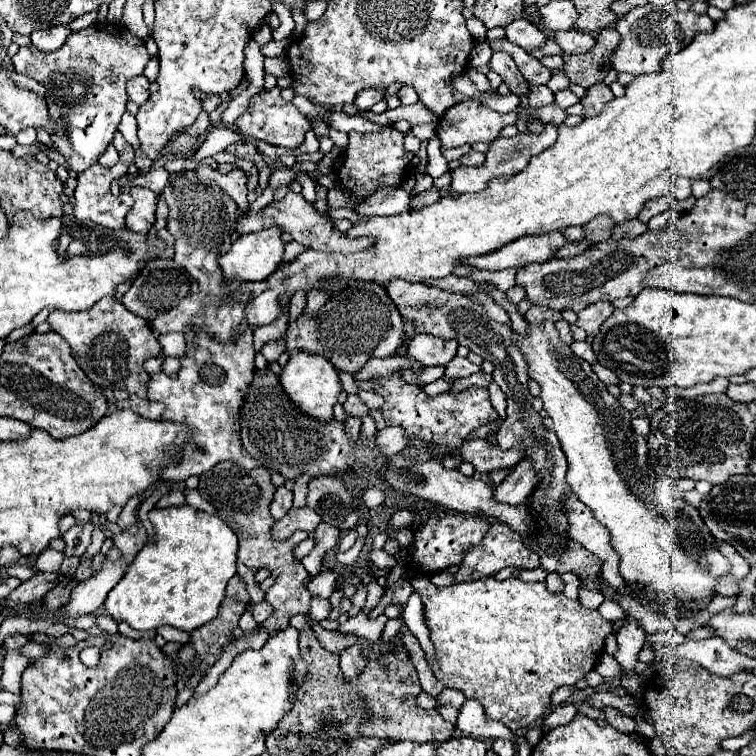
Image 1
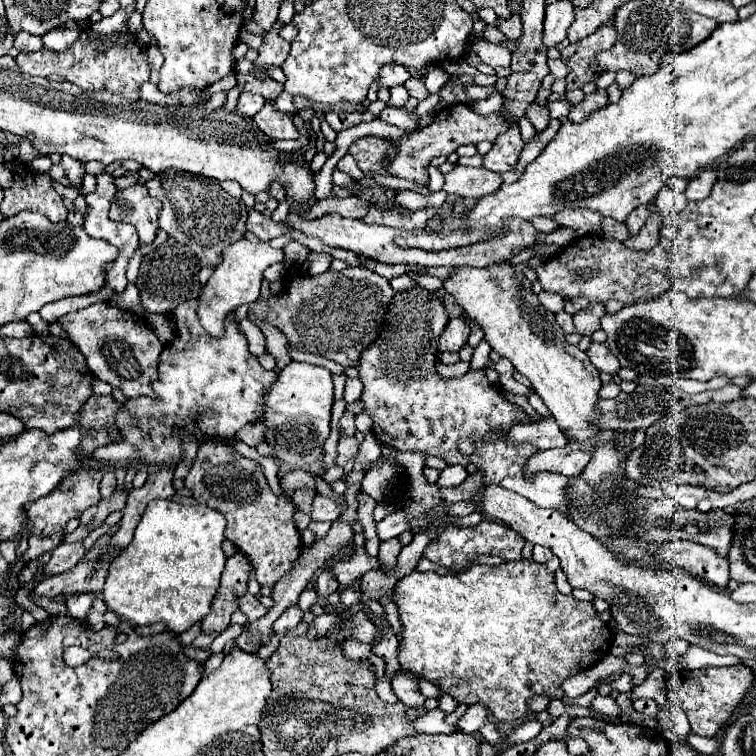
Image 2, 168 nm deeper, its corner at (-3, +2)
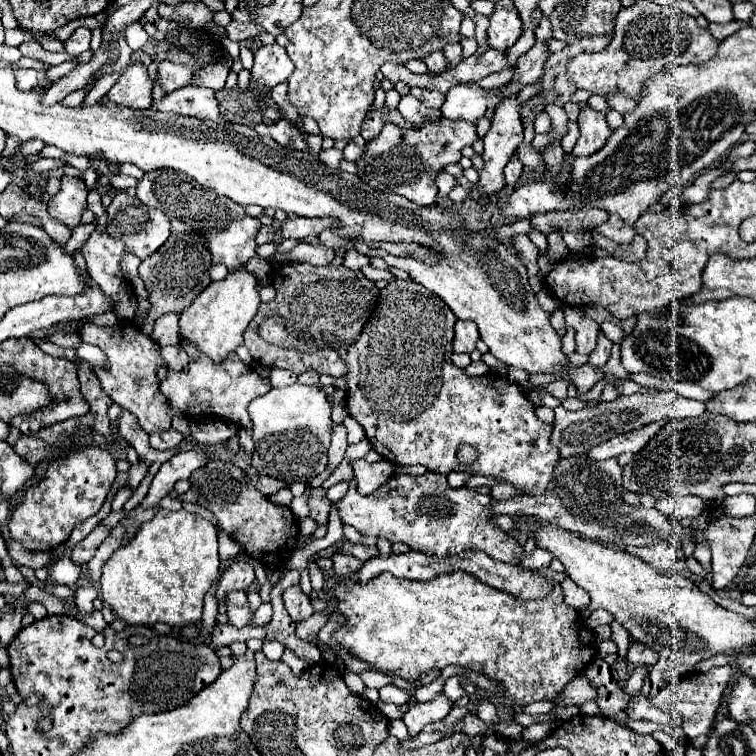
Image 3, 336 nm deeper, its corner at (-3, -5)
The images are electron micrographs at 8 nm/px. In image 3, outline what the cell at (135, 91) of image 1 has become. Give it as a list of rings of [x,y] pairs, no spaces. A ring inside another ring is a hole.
[[[194,85],[166,93],[160,101],[154,101],[152,105],[158,111],[172,111],[188,117],[210,119],[210,121],[216,121],[220,115],[214,91],[206,87],[194,87]]]

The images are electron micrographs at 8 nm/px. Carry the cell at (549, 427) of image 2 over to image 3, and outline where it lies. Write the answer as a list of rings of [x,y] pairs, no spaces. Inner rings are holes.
[[[658,391],[652,395],[630,395],[630,397],[618,397],[612,403],[598,403],[596,407],[586,407],[582,411],[568,411],[562,405],[554,409],[554,429],[550,443],[559,451],[560,457],[580,455],[594,447],[596,443],[604,443],[616,435],[636,431],[638,427],[650,425],[652,421],[662,421],[662,419],[686,419],[686,417],[698,417],[706,411],[706,403],[702,401],[692,401],[686,399],[678,393],[668,393],[668,391]]]

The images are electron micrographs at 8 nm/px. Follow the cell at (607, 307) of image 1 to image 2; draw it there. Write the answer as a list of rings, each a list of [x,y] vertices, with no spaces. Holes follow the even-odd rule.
[[[594,302],[586,310],[580,310],[574,314],[574,326],[580,336],[592,336],[600,328],[600,318],[606,314],[604,306]]]

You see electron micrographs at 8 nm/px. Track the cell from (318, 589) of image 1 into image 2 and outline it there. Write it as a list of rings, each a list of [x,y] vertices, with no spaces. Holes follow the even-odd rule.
[[[356,548],[356,552],[348,560],[340,560],[330,568],[330,572],[342,584],[342,588],[350,588],[370,570],[382,570],[382,562],[380,558],[368,556],[364,548]]]

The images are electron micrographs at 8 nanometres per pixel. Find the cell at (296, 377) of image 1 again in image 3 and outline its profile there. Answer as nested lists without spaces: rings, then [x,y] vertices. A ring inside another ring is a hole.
[[[294,383],[288,387],[272,387],[266,395],[256,397],[248,405],[254,423],[254,453],[252,465],[268,477],[286,483],[308,483],[328,465],[328,445],[332,435],[332,405],[322,387]]]

